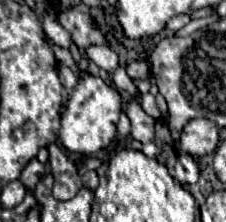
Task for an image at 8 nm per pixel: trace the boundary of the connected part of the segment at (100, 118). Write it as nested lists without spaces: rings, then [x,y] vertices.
[[[86,74],[84,78],[78,80],[72,94],[64,102],[64,112],[60,120],[60,132],[58,132],[58,140],[62,148],[66,148],[72,154],[84,154],[84,156],[100,152],[112,142],[120,112],[122,112],[120,94],[112,90],[102,78]]]

